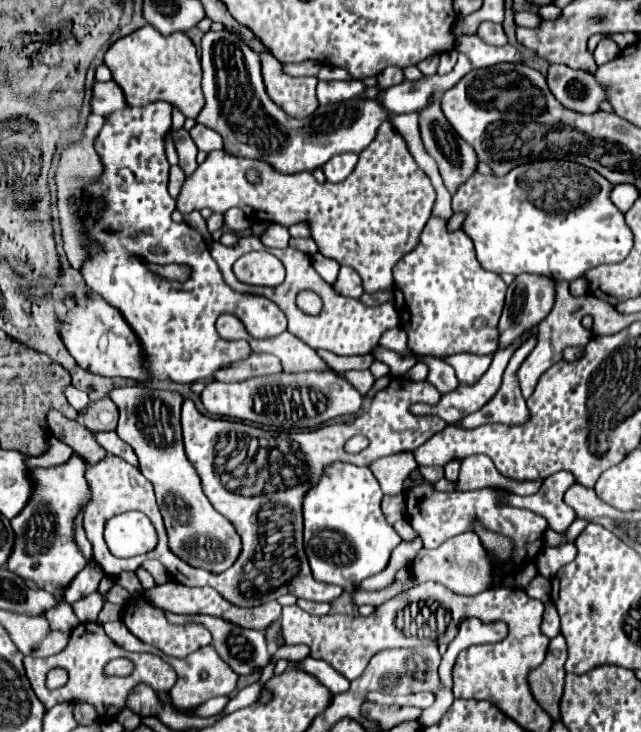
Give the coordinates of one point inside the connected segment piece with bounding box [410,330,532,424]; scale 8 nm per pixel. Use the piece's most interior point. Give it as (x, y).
(453, 406)

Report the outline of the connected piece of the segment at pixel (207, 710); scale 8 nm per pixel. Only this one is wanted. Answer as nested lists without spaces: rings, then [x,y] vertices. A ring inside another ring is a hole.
[[[220,696],[220,698],[212,698],[212,700],[204,702],[202,706],[194,708],[190,714],[192,714],[192,716],[214,716],[214,714],[222,712],[226,704],[228,704],[228,698],[226,698],[226,696]]]

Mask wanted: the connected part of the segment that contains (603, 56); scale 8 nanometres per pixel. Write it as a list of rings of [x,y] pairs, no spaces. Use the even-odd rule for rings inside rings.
[[[610,38],[600,40],[598,46],[596,46],[596,50],[594,50],[594,58],[596,58],[596,64],[598,64],[598,66],[614,60],[618,54],[620,54],[620,48],[618,48],[618,44],[616,44],[614,40],[610,40]]]

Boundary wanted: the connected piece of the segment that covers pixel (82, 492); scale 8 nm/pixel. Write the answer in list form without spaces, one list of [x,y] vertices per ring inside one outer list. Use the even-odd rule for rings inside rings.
[[[72,454],[68,462],[58,466],[30,468],[30,500],[22,512],[10,520],[16,540],[6,568],[56,596],[60,596],[62,588],[88,564],[74,540],[74,520],[92,500],[86,470],[88,464],[78,454]]]

